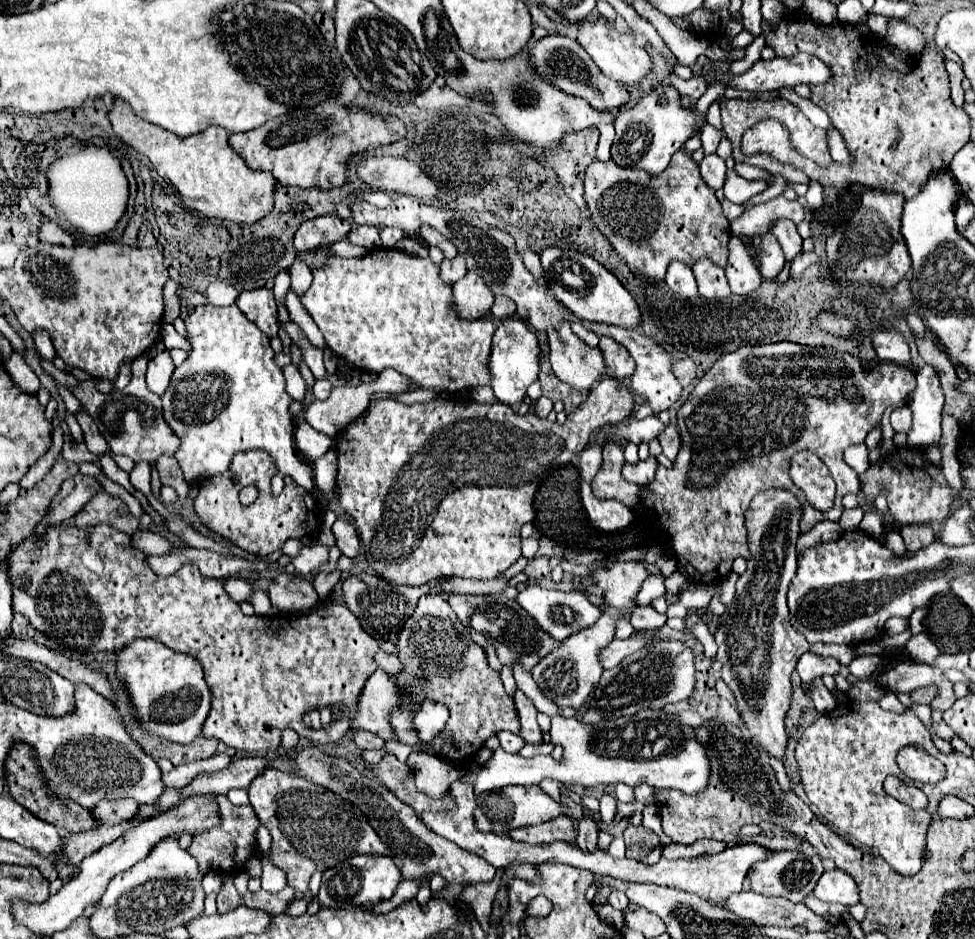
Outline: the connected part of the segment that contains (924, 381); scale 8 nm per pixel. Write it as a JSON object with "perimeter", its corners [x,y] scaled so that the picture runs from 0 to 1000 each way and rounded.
{"perimeter":[[[950,389],[939,397],[942,410],[931,423],[935,438],[935,455],[930,462],[930,474],[935,478],[950,478],[962,474],[966,463],[965,448],[968,423],[960,395]]]}

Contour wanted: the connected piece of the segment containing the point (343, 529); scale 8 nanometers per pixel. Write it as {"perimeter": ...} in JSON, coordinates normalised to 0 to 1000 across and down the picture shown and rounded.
{"perimeter":[[[345,553],[345,557],[341,559],[341,568],[345,572],[345,583],[359,595],[363,595],[367,591],[367,568],[363,563],[363,559],[357,553]]]}

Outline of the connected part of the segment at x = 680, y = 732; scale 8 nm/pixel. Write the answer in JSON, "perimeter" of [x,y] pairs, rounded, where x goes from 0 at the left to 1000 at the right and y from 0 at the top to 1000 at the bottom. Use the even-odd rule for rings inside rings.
{"perimeter":[[[525,706],[525,717],[531,734],[548,749],[554,759],[564,761],[566,766],[566,789],[578,796],[578,804],[569,810],[564,804],[550,804],[545,807],[533,806],[527,802],[519,802],[517,798],[505,800],[505,806],[490,819],[480,821],[472,827],[486,838],[486,845],[492,847],[499,842],[513,840],[519,836],[552,836],[556,830],[568,830],[578,836],[597,836],[597,838],[613,838],[613,836],[632,836],[640,834],[646,838],[654,838],[663,834],[671,840],[695,840],[704,847],[714,847],[722,842],[726,836],[728,813],[722,793],[714,787],[712,776],[695,768],[693,761],[675,755],[661,755],[648,764],[636,764],[626,772],[599,772],[591,764],[581,766],[574,761],[574,754],[566,749],[550,725],[546,717],[535,710],[535,706]]]}

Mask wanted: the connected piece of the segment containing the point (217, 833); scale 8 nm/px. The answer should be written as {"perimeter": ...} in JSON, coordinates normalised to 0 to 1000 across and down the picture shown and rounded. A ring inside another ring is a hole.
{"perimeter":[[[224,847],[224,857],[226,857],[226,870],[228,876],[215,885],[209,885],[201,889],[201,896],[193,902],[193,908],[201,913],[205,919],[205,930],[211,932],[215,925],[222,930],[234,930],[234,932],[244,932],[248,930],[248,919],[256,917],[261,911],[261,898],[263,898],[263,883],[267,879],[265,870],[261,868],[261,862],[256,857],[238,857],[232,847]]]}

